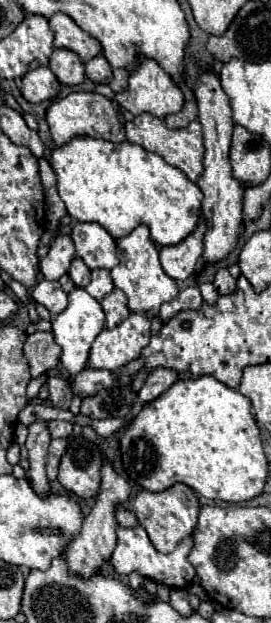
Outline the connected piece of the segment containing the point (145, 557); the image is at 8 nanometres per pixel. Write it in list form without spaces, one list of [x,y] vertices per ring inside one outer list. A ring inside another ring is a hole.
[[[136,524],[134,528],[122,528],[122,526],[118,526],[116,534],[118,534],[118,546],[116,546],[116,550],[114,550],[112,558],[110,558],[110,564],[112,564],[112,568],[114,568],[116,574],[126,574],[126,576],[128,576],[128,574],[132,574],[132,572],[138,572],[140,576],[150,578],[150,580],[154,580],[156,584],[164,584],[164,586],[176,588],[176,590],[186,588],[186,586],[194,580],[196,570],[194,570],[192,564],[188,562],[188,554],[190,554],[190,550],[192,550],[192,536],[184,538],[184,540],[176,546],[176,550],[174,550],[172,554],[162,554],[162,552],[158,552],[158,550],[152,546],[152,542],[150,542],[146,530],[144,530],[140,524]]]

